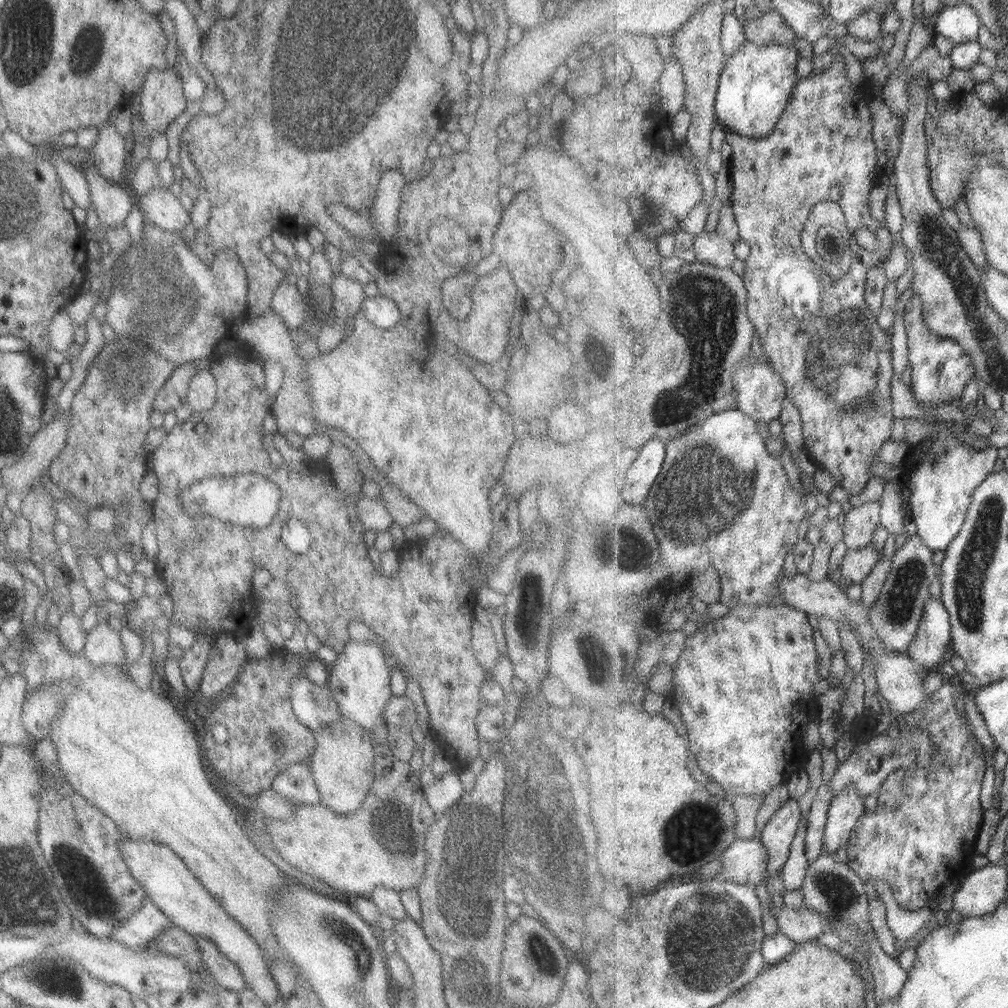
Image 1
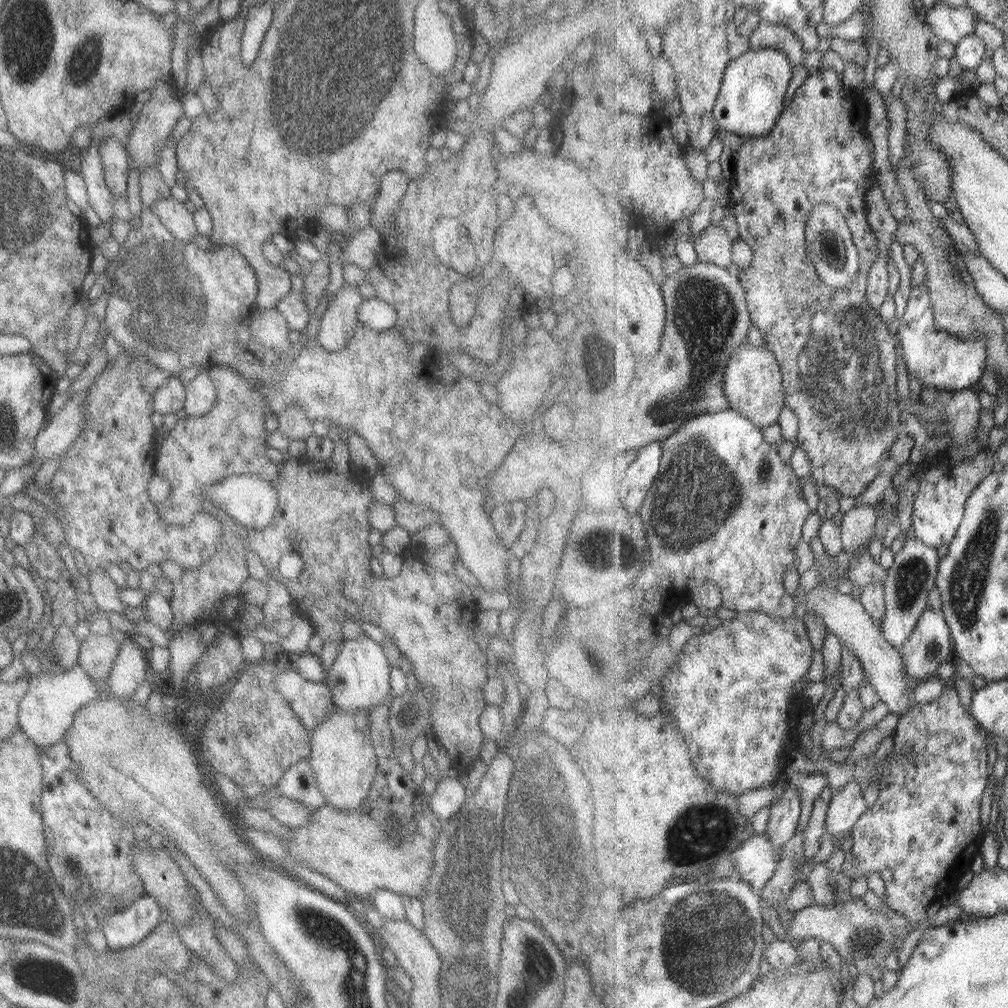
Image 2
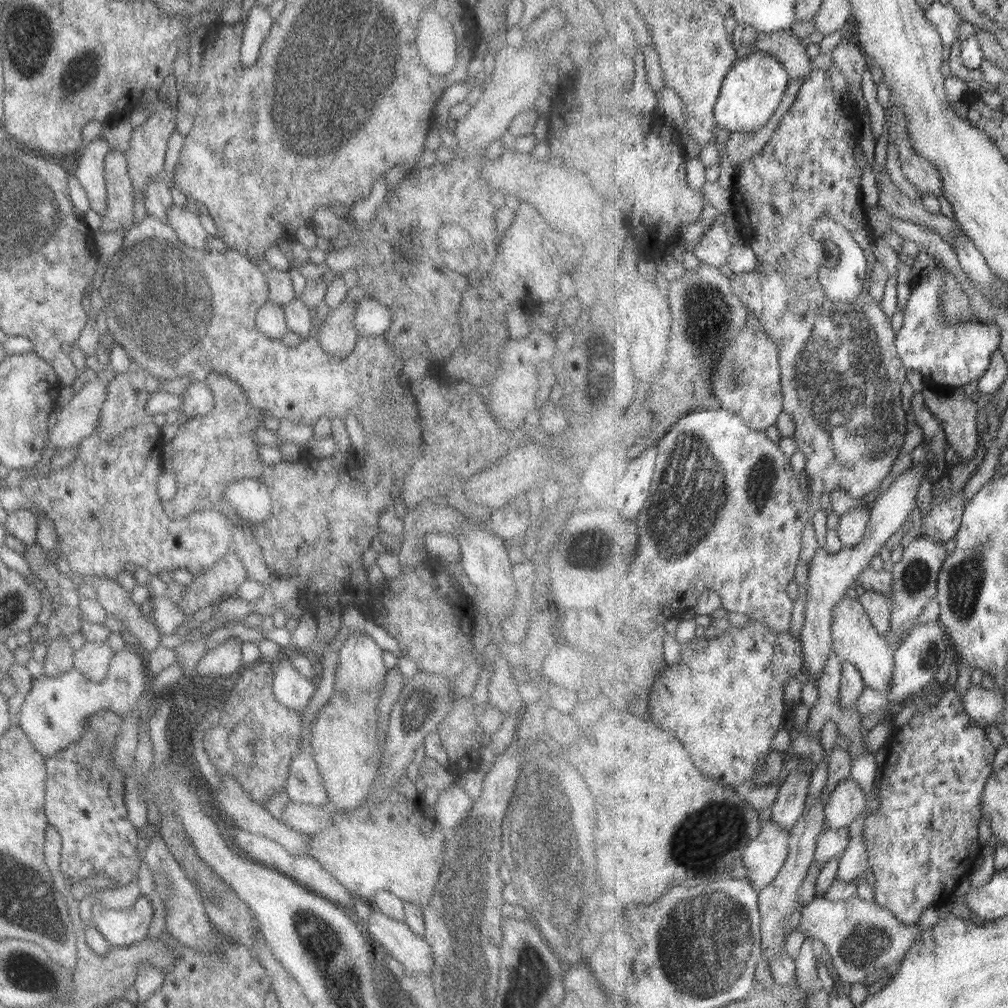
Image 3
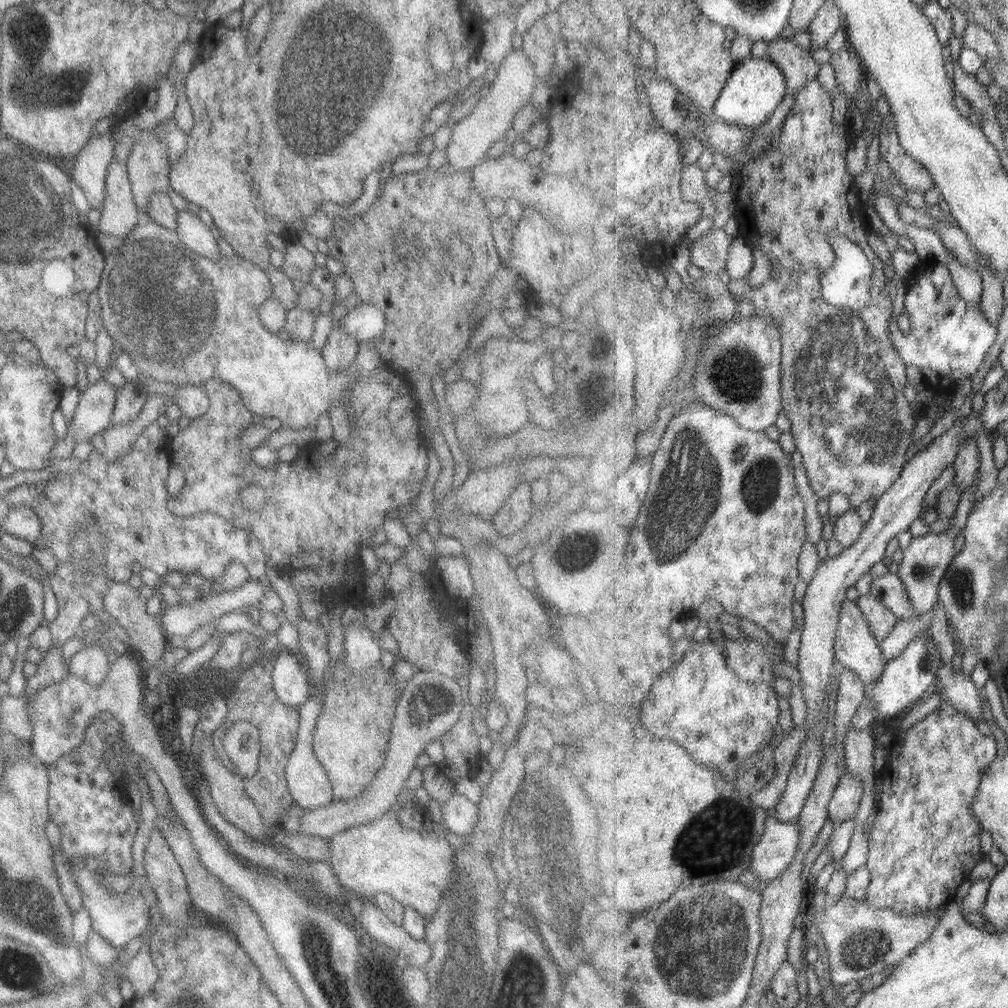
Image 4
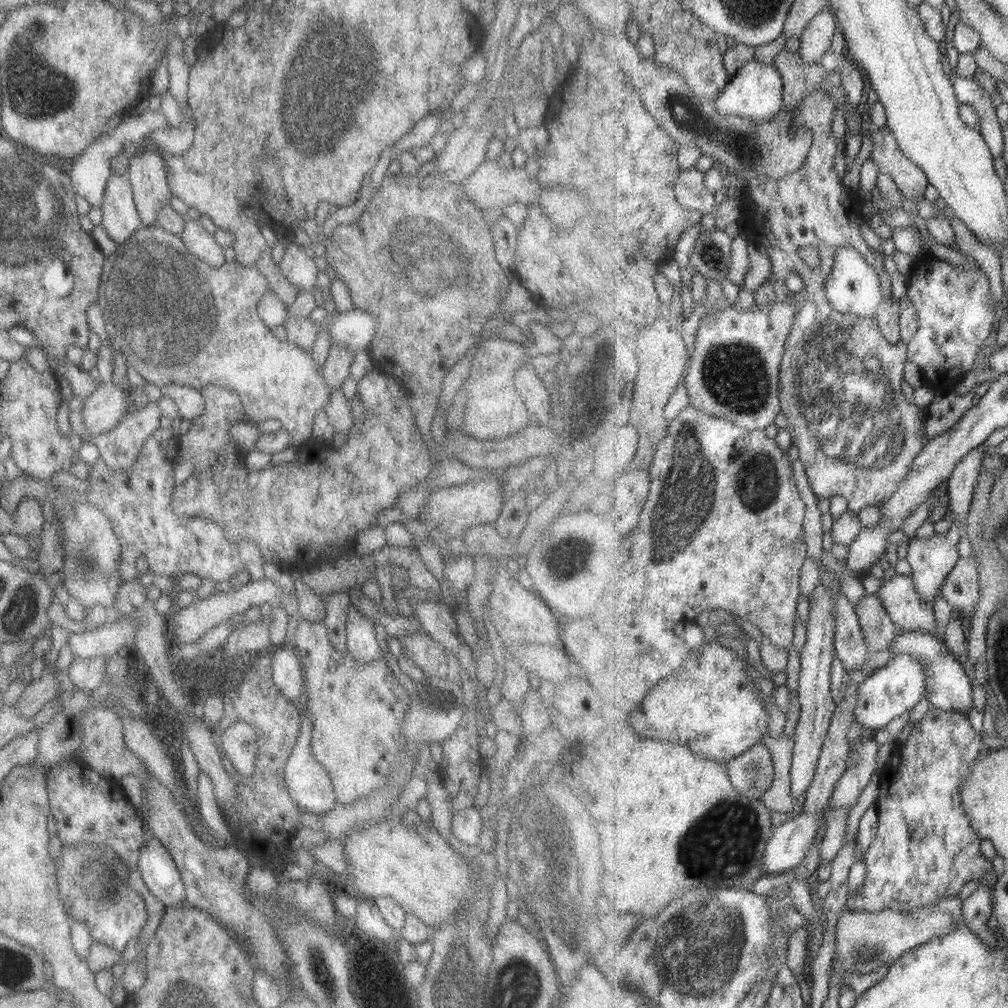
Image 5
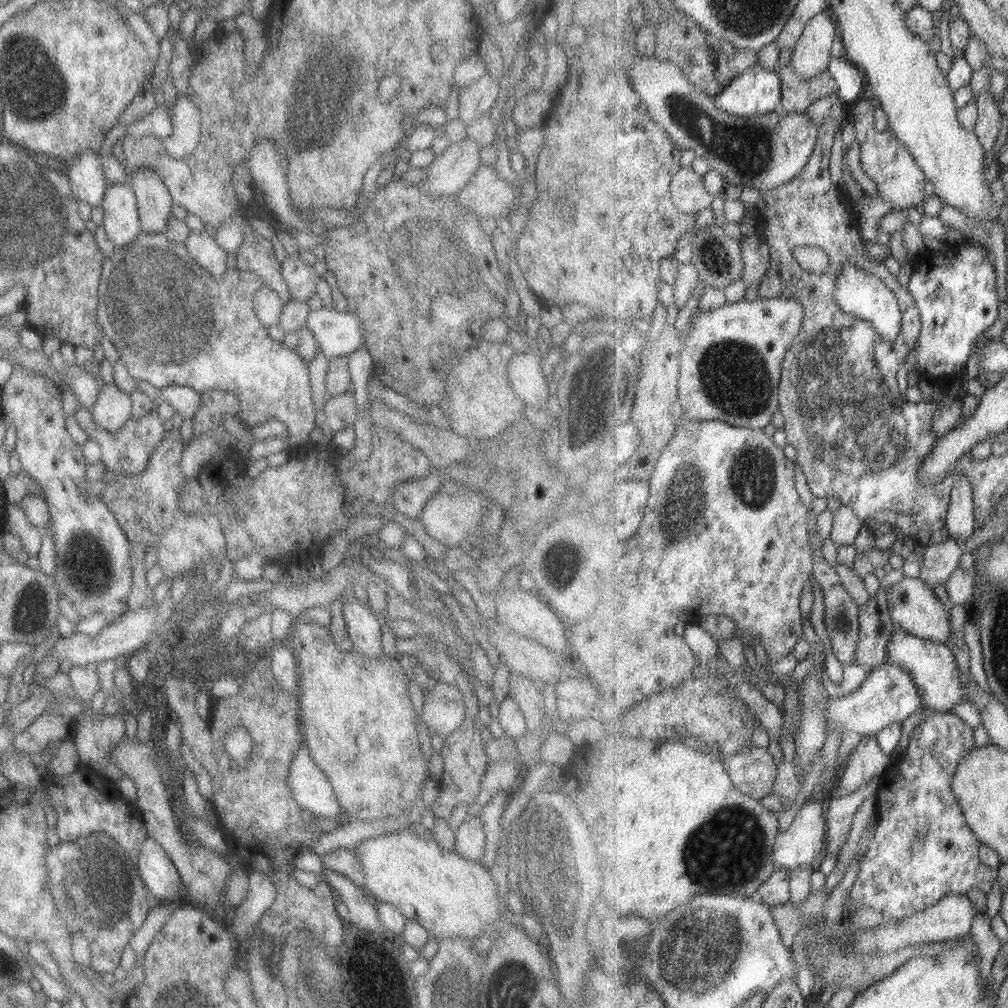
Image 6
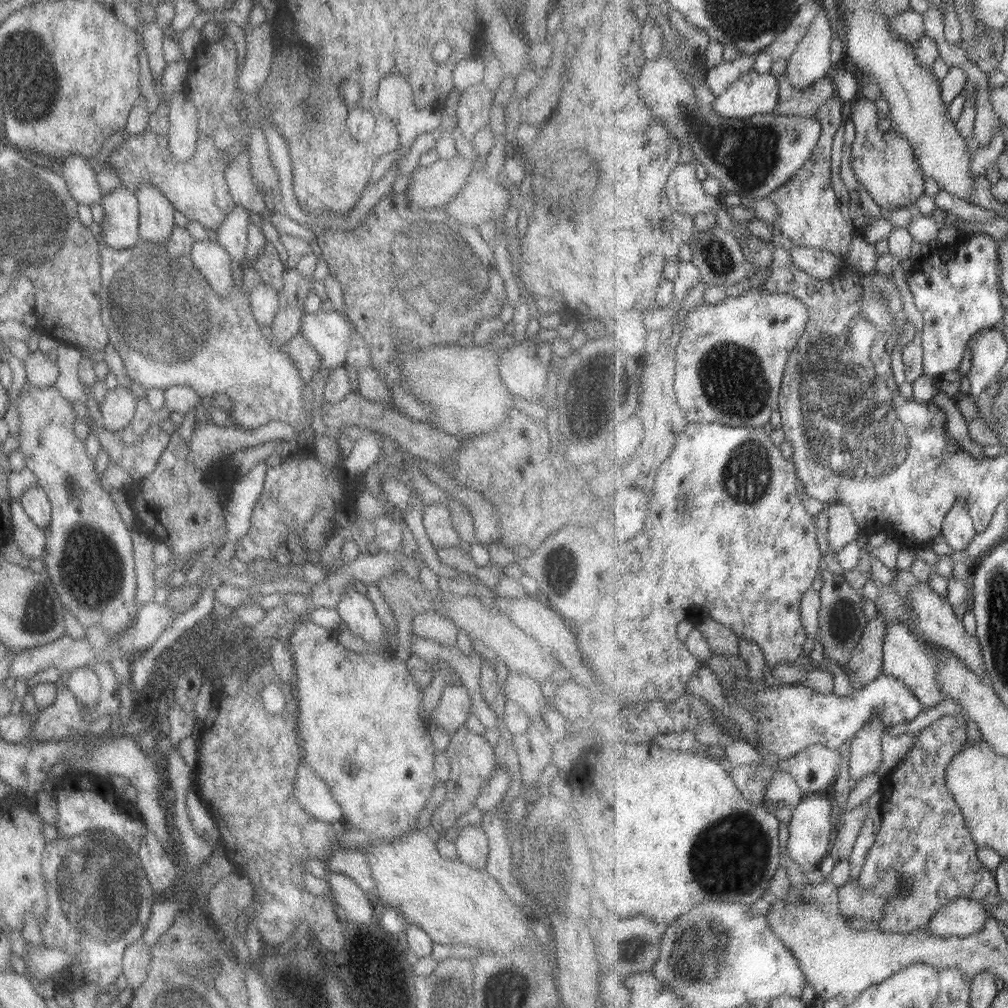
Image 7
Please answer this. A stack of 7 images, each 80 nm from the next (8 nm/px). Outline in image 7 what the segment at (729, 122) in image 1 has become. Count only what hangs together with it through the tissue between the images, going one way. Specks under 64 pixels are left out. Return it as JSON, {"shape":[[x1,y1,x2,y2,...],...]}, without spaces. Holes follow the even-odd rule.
{"shape":[[751,70,716,97,713,107,725,118,743,118,773,113,779,100,778,76]]}

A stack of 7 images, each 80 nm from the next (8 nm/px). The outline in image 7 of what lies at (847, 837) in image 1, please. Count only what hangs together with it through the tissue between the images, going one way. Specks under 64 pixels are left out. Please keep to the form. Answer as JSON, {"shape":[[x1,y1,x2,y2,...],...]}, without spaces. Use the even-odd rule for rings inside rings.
{"shape":[[873,718,869,726,863,727,850,741,849,776,850,783,865,776,878,774,884,759,883,735,886,726]]}

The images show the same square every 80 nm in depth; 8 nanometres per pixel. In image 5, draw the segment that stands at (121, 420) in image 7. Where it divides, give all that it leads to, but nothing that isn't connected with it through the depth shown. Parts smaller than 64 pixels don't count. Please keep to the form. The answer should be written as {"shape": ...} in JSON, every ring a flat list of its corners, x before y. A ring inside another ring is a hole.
{"shape":[[100,381,95,390,82,401,81,420,89,434,115,428,128,410,128,400,119,386]]}

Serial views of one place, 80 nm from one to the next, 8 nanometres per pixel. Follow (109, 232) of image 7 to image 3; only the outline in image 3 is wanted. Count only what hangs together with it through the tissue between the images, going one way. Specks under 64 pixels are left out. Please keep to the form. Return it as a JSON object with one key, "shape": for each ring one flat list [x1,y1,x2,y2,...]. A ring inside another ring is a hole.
{"shape":[[110,151,104,158,105,212,98,231,109,233,129,229,133,224,133,185,128,176,124,155]]}

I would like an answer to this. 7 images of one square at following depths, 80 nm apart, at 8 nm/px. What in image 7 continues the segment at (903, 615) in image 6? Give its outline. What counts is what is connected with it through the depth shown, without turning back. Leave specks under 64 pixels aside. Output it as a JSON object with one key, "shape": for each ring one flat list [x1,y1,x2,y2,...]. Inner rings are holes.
{"shape":[[928,581,920,582,918,586,904,587,905,593,912,600,912,620,914,624,913,632,917,632,921,639,929,643,942,647,953,652,960,660,963,660,971,671,975,672,981,679,989,677,985,668,982,648,979,648,978,636,971,636,963,624,963,620,955,614,954,606,943,598]]}

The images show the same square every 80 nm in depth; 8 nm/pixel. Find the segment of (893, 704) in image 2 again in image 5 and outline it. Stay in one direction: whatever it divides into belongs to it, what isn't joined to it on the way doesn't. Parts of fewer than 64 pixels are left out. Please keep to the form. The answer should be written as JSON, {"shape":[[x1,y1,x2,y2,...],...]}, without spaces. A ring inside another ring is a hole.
{"shape":[[840,591,833,596,833,615,838,622,834,646,846,672,865,670,865,660,872,656,856,613,856,607]]}

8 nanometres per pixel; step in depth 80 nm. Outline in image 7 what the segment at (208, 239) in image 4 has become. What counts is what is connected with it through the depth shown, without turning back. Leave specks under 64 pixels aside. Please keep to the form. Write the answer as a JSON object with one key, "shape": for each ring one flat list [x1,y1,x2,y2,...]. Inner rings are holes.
{"shape":[[205,238,197,242,192,240,189,255,192,265,207,281,209,288,217,296,227,296,234,285,229,254,216,242]]}

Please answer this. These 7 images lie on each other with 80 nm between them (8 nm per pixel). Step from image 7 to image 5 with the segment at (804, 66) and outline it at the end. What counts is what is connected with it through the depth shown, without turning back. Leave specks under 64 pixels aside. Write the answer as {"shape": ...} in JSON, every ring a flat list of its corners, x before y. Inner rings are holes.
{"shape":[[830,8,820,12,803,31,797,50,805,64,819,64,831,50,835,31,840,30,836,13]]}

